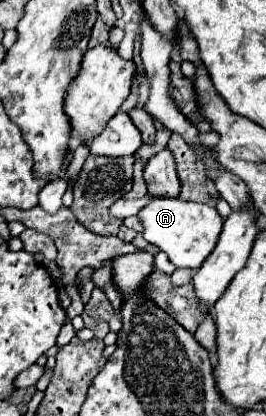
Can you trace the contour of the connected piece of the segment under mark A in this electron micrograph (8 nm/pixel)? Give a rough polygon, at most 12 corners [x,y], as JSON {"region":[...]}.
{"region":[[150,198],[144,240],[196,270],[224,220],[210,204]]}

